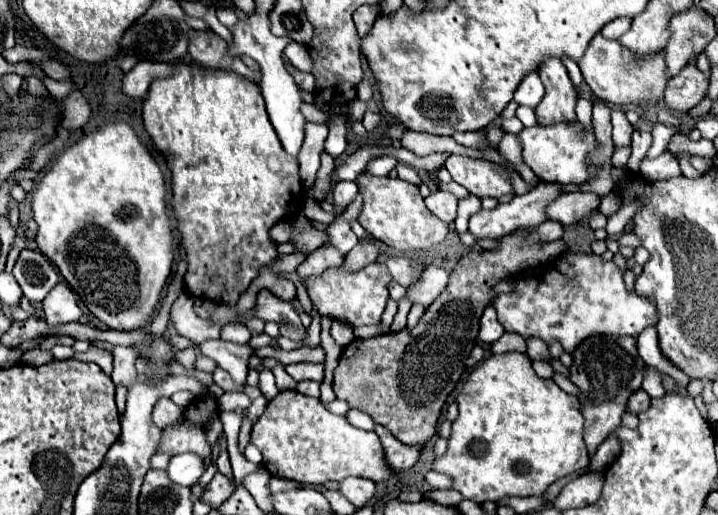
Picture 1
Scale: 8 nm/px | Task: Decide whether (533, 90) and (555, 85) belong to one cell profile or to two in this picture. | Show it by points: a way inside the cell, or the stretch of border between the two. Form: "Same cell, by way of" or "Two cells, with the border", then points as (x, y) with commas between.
Two cells, with the border (535, 109), (536, 106), (540, 104), (545, 94), (544, 85), (540, 80), (540, 75), (537, 73)

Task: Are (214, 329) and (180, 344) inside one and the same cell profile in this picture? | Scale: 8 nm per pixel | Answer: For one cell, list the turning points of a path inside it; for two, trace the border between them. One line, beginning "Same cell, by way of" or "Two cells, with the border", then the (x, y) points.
Two cells, with the border (168, 323), (172, 324), (172, 326), (176, 328), (176, 332), (178, 332), (180, 336), (190, 339), (193, 343)

